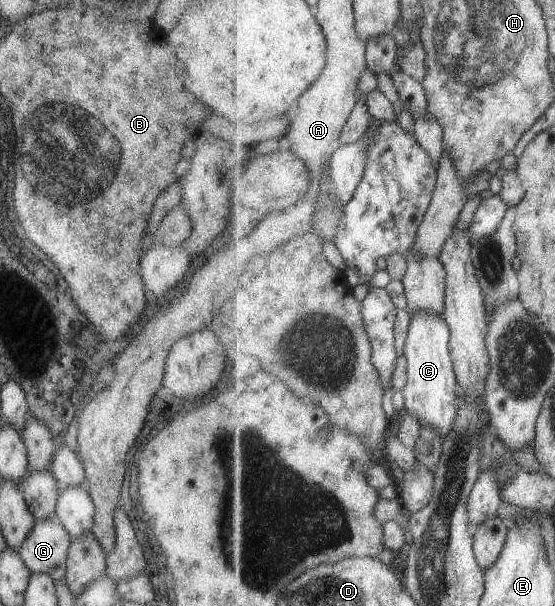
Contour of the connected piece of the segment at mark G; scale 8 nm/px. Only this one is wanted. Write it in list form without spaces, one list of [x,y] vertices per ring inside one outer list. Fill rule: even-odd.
[[[56,519],[35,521],[18,553],[31,574],[48,575],[53,582],[65,577],[65,560],[71,538]]]

